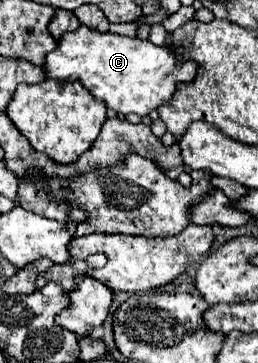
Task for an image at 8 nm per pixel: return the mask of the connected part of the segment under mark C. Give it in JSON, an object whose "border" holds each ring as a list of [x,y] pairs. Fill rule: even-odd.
{"border":[[[79,26],[75,32],[67,32],[57,40],[57,48],[45,56],[43,70],[47,78],[59,82],[81,82],[115,112],[147,116],[151,110],[171,100],[177,82],[191,82],[195,78],[197,64],[193,60],[177,64],[175,56],[165,46],[155,46],[149,40],[125,38],[111,32],[101,34]]]}

